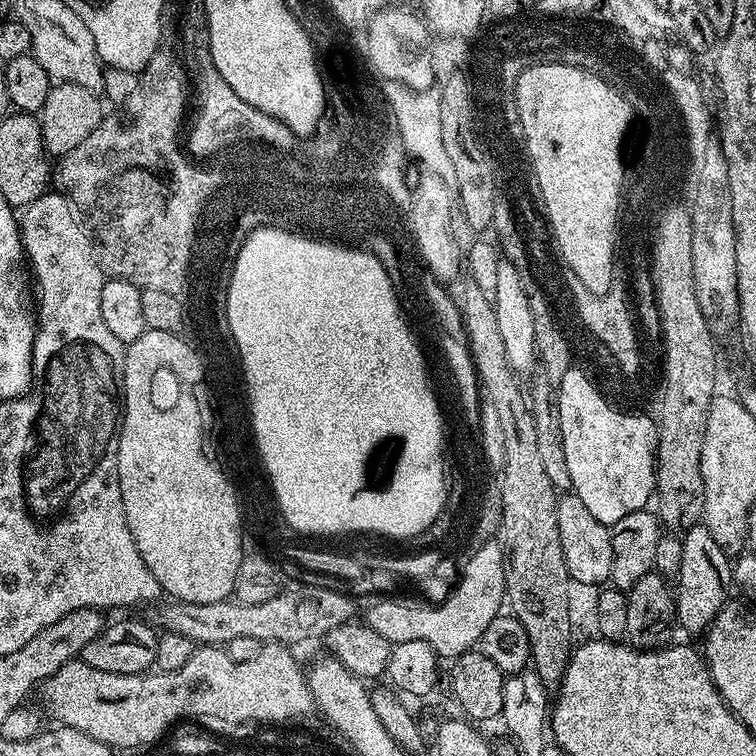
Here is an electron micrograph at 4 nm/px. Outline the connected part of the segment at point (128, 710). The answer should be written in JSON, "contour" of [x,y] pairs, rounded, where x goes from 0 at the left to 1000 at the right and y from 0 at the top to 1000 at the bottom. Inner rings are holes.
{"contour":[[[373,852],[343,853],[343,861],[329,874],[311,874],[304,865],[291,854],[265,854],[259,864],[235,886],[213,889],[197,886],[184,894],[177,892],[146,892],[140,886],[130,886],[119,881],[110,870],[93,873],[83,878],[75,889],[58,901],[58,931],[63,942],[74,947],[75,959],[97,963],[130,981],[143,985],[149,992],[157,989],[185,989],[189,984],[201,984],[231,952],[250,947],[261,952],[270,963],[312,963],[317,958],[316,950],[323,950],[328,958],[347,958],[345,960],[362,960],[370,954],[370,947],[385,946],[392,939],[397,915],[381,913],[378,931],[373,929],[373,894],[386,894],[378,902],[381,907],[397,907],[396,889],[386,878],[384,868],[373,862]]]}

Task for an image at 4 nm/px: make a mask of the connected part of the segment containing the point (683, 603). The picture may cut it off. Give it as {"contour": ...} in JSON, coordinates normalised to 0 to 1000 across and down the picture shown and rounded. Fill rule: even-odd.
{"contour":[[[930,692],[909,700],[902,709],[902,749],[897,771],[893,774],[893,819],[913,840],[921,844],[930,843],[944,823],[944,817],[964,798],[963,778],[968,771],[970,742],[964,731],[958,729],[950,717],[944,717],[944,706],[931,697]]]}

